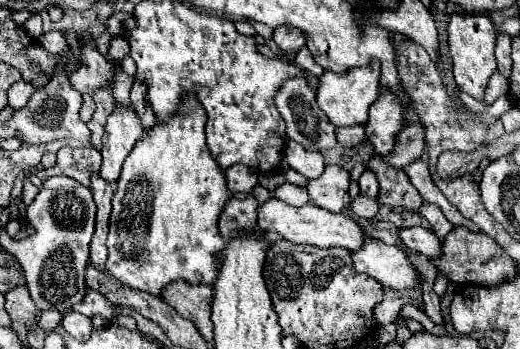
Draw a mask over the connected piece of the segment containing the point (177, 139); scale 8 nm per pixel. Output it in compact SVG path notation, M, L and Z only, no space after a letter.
M182 100L178 114L166 124L156 124L150 132L146 132L144 140L138 142L126 158L112 198L110 232L106 240L108 260L104 266L106 274L116 278L120 284L160 298L170 282L184 280L188 284L212 286L218 280L218 256L226 248L226 240L218 232L218 218L230 198L230 192L226 188L224 172L218 168L206 146L204 126L204 108L198 106L196 100Z

